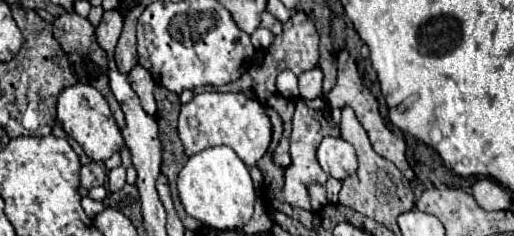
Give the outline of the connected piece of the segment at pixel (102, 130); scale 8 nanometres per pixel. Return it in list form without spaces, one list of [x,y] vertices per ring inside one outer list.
[[[77,83],[73,87],[63,89],[59,95],[59,101],[57,101],[57,119],[63,123],[63,129],[67,131],[67,135],[73,141],[77,141],[93,161],[107,161],[113,153],[121,151],[121,147],[125,145],[121,131],[115,125],[109,103],[91,85]]]

